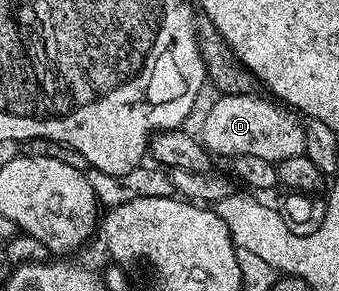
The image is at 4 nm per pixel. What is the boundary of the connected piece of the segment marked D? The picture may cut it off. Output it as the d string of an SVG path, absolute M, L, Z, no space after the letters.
M256 93L221 94L219 98L204 115L204 135L202 134L202 142L213 156L249 155L262 157L268 163L278 165L286 157L305 154L308 132L301 116L295 110L276 101L271 103L268 99L259 99Z

